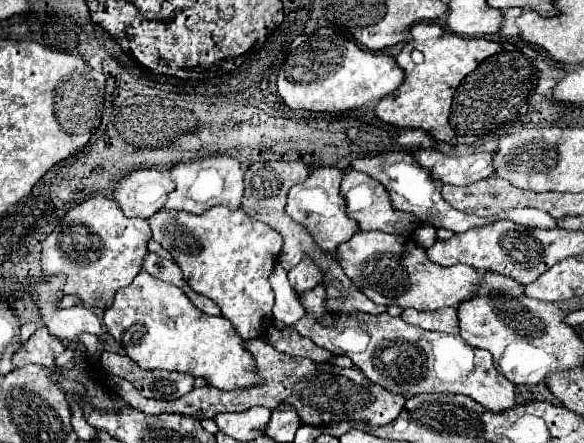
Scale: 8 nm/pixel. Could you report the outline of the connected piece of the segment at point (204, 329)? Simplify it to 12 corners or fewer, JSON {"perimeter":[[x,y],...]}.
{"perimeter":[[145,271],[103,321],[141,369],[261,385],[227,319]]}

